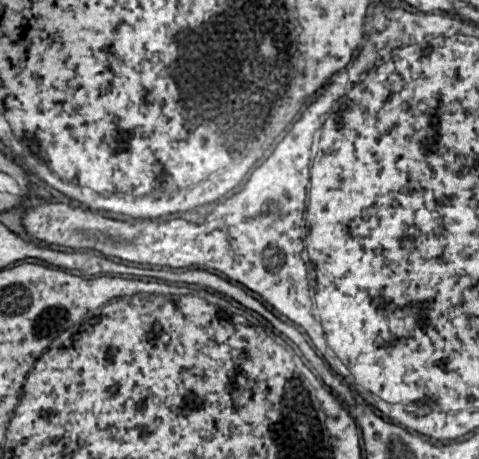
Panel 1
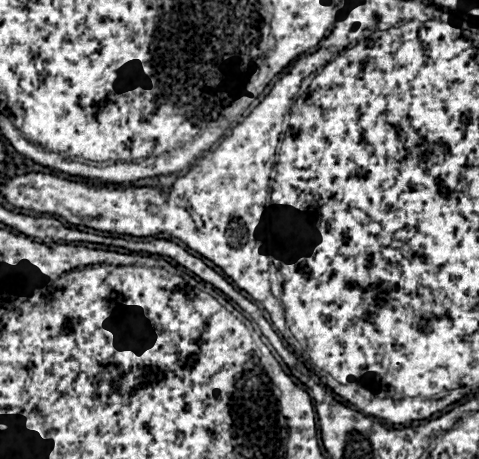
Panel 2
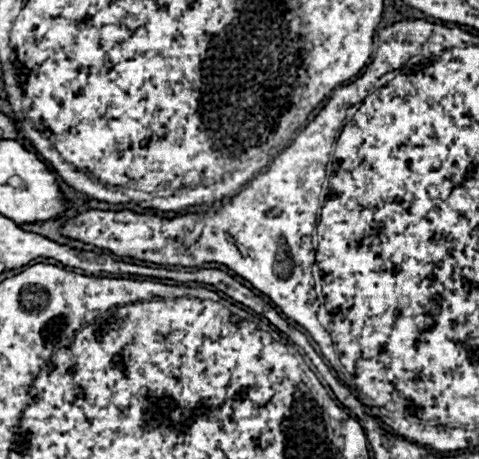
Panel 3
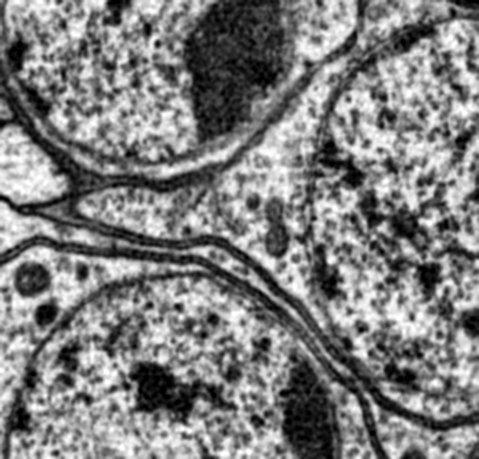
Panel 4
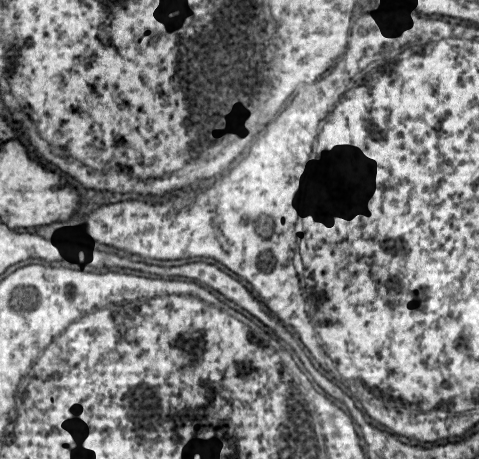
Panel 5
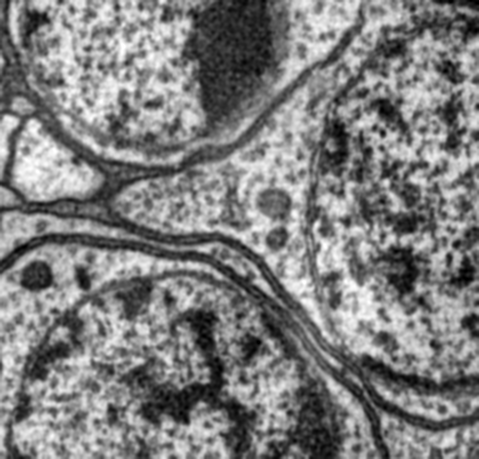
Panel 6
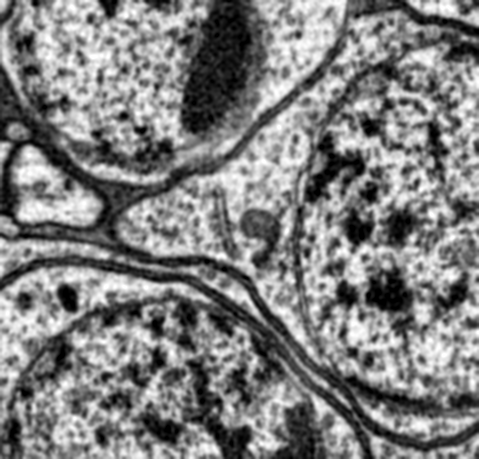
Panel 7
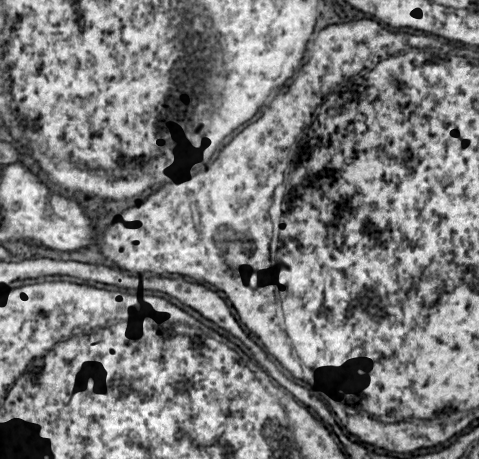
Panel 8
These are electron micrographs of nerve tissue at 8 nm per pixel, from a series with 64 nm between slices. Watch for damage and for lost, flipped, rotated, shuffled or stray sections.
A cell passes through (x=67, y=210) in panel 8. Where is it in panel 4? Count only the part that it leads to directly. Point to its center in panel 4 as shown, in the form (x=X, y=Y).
(x=12, y=163)

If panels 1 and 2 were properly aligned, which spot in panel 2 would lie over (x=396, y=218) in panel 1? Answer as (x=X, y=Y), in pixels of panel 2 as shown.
(x=362, y=200)

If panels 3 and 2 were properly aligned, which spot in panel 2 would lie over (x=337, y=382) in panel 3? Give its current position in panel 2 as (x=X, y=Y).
(x=285, y=352)

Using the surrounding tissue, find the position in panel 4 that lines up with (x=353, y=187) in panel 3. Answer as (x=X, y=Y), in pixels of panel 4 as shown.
(x=345, y=159)

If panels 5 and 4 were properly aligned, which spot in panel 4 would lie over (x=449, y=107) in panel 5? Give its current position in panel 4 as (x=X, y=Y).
(x=457, y=88)

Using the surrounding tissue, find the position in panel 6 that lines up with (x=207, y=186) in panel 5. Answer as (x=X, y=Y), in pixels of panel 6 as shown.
(x=220, y=164)

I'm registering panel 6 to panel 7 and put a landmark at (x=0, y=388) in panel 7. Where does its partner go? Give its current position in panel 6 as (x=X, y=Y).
(x=11, y=364)

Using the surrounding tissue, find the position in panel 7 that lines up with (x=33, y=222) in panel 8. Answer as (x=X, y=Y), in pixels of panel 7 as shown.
(x=57, y=203)

